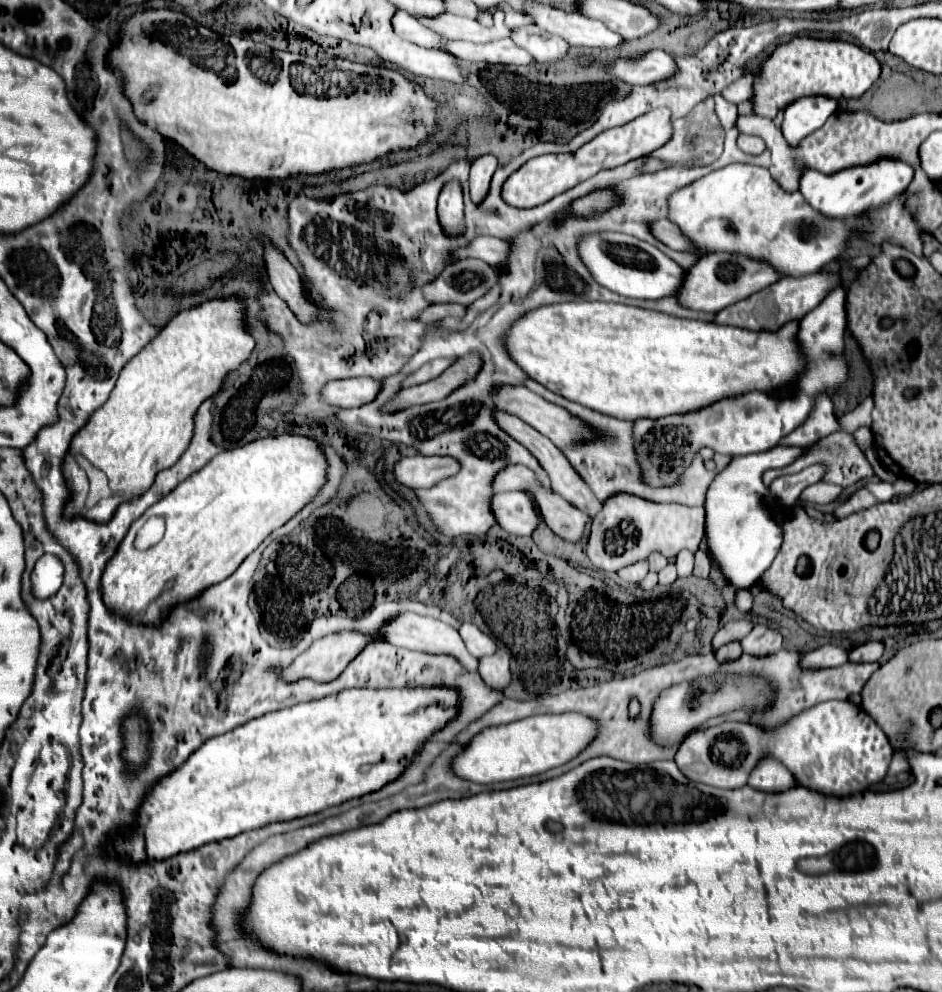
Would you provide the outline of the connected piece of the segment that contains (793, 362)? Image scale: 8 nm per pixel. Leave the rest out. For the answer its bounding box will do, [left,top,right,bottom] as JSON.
[506,303,806,421]

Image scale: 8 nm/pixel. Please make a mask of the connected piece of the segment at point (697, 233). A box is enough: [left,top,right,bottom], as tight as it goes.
[668,163,924,277]

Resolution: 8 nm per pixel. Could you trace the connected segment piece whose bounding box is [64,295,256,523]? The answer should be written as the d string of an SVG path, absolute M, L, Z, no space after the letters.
M222 295L186 311L180 311L176 317L172 317L166 327L154 337L154 341L150 341L138 355L134 355L126 363L108 401L90 417L86 429L82 429L78 437L74 437L70 453L64 461L64 475L72 489L72 501L66 507L66 513L72 515L78 509L84 509L88 497L88 477L86 471L76 463L76 455L84 455L96 469L102 469L110 479L112 495L108 499L100 499L92 509L88 509L88 519L104 523L112 519L116 507L122 501L130 501L138 497L138 493L144 493L152 485L158 471L172 467L182 457L194 435L194 415L198 407L202 405L202 401L222 389L224 379L230 373L238 371L238 367L252 355L254 347L256 339L248 331L246 303L240 295Z

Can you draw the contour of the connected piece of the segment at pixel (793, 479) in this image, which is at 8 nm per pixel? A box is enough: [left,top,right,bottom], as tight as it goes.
[770,465,826,507]

